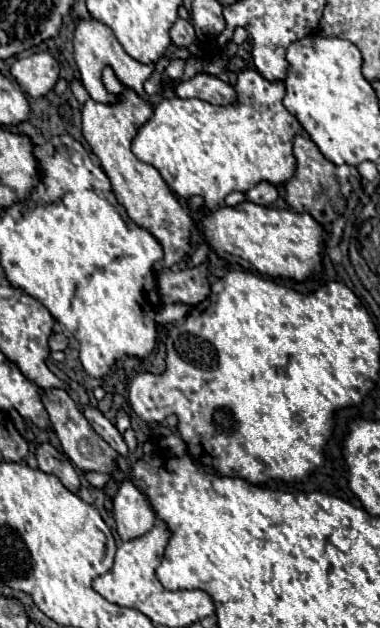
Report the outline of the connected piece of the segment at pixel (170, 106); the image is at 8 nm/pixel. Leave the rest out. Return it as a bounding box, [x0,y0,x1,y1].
[133,69,303,209]

